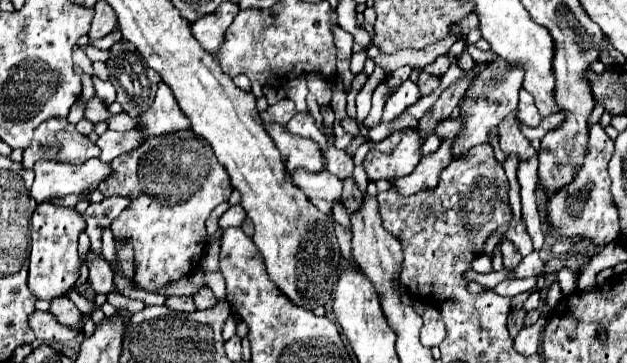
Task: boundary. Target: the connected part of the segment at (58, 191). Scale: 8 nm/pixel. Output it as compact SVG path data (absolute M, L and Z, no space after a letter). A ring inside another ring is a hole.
M89 159L83 165L37 161L33 171L35 181L31 187L31 197L37 203L49 201L55 195L91 193L113 173L111 165L103 163L101 159Z

